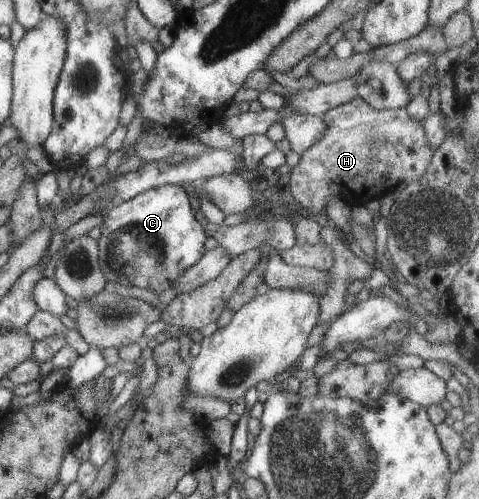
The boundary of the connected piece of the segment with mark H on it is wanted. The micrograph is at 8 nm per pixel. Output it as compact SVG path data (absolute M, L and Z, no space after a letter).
M354 97L327 110L321 118L326 125L323 137L300 155L298 164L290 170L289 181L294 204L315 215L333 195L350 206L359 205L393 192L399 182L415 181L435 150L426 146L422 122L410 120L403 107L374 110Z

